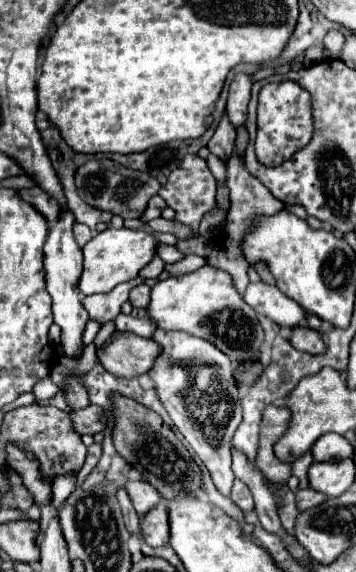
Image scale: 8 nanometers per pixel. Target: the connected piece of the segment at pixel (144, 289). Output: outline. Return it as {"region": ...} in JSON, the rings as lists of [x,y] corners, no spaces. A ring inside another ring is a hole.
{"region":[[[145,283],[135,287],[129,295],[129,301],[133,303],[133,307],[141,307],[141,309],[147,309],[149,301],[151,301],[151,287],[147,287]]]}

